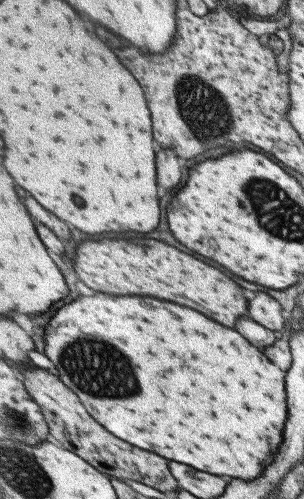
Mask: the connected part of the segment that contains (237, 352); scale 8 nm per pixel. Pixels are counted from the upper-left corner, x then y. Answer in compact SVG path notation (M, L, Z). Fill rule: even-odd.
M98 293L94 297L80 297L74 303L62 307L48 323L46 329L46 353L58 367L62 381L74 390L81 398L91 415L94 415L108 431L142 447L146 451L154 451L158 455L166 455L166 459L186 463L198 467L200 471L210 471L214 475L230 475L236 479L252 481L262 477L264 469L274 463L274 457L284 441L284 425L288 419L288 405L286 405L286 371L274 365L258 347L254 347L246 337L238 331L228 329L214 319L194 311L190 307L182 307L178 303L160 301L154 297L114 297L106 293Z

